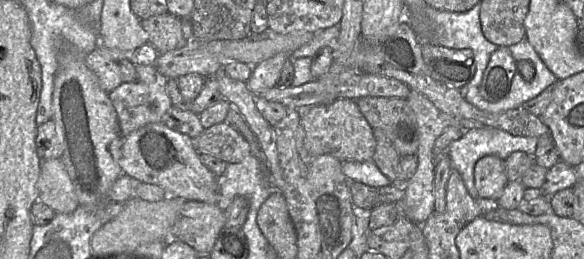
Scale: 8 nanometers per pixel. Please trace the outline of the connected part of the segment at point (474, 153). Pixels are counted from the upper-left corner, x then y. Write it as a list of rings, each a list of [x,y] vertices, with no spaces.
[[[482,127],[471,129],[459,139],[453,141],[449,145],[446,153],[451,160],[453,170],[461,175],[469,194],[476,199],[479,195],[474,185],[474,166],[480,158],[493,155],[505,160],[511,153],[517,151],[534,155],[538,140],[539,138],[537,137],[516,136],[495,127]]]

